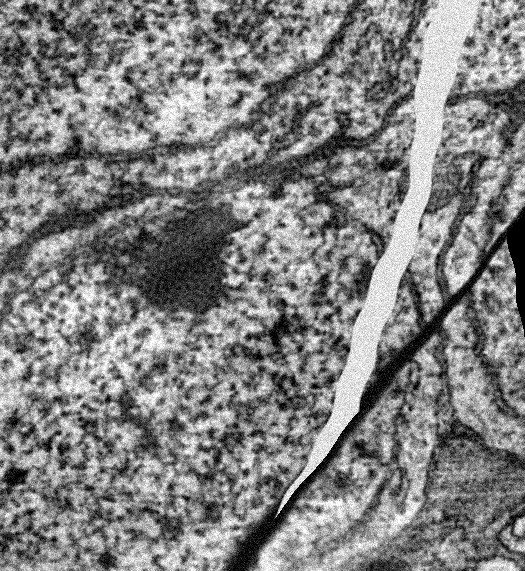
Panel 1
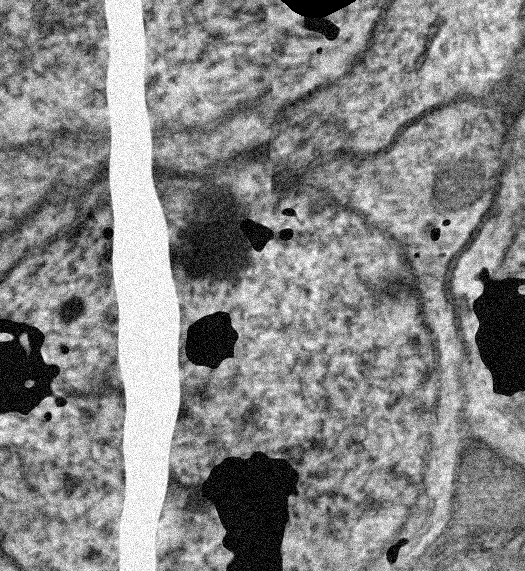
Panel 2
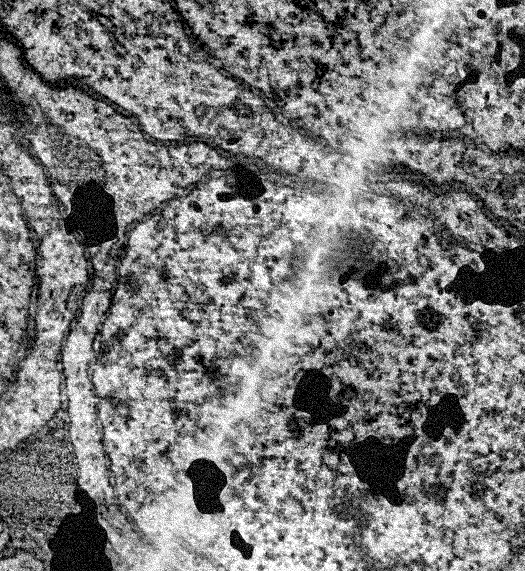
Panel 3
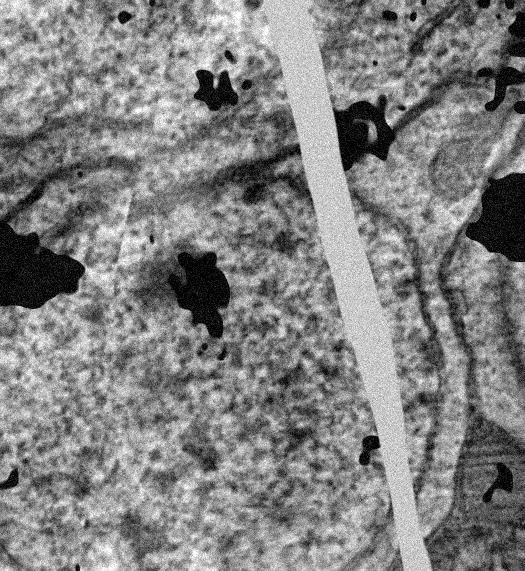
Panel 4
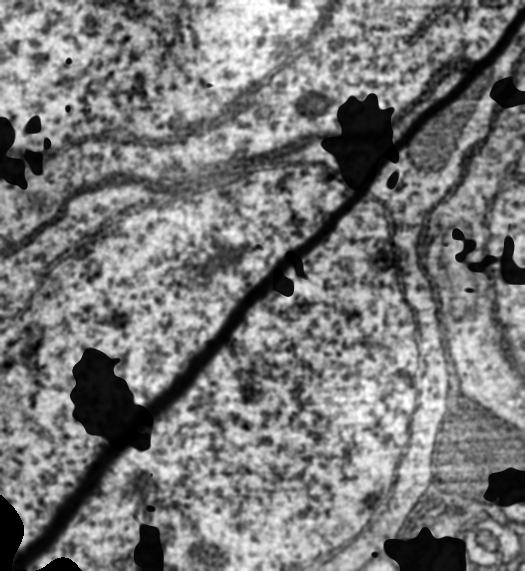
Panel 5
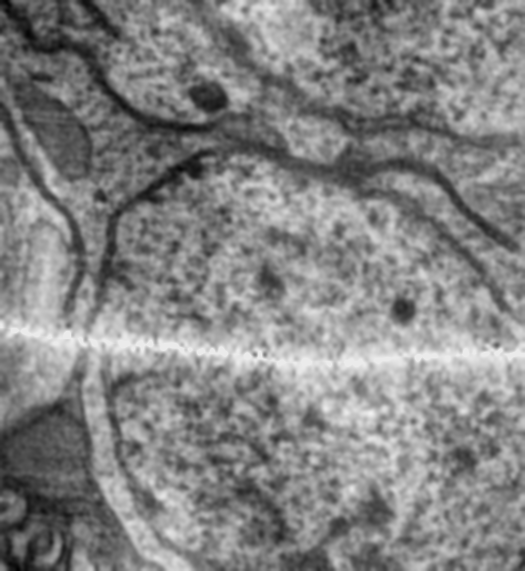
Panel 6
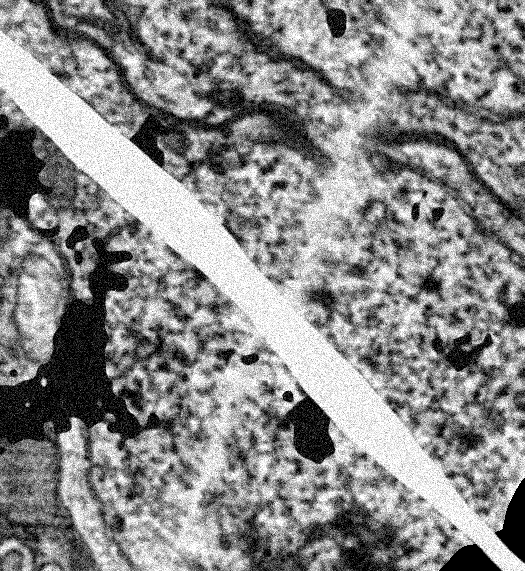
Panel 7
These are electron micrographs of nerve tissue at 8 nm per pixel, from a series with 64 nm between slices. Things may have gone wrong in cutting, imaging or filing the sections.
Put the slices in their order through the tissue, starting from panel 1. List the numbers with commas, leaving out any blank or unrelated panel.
1, 2, 3, 4, 5, 6, 7

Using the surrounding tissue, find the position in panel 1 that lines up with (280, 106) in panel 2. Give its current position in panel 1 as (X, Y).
(266, 85)

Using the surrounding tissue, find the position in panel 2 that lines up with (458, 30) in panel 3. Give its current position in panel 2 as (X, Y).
(39, 22)

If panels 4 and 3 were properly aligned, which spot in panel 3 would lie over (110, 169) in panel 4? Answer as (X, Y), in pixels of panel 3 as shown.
(405, 173)

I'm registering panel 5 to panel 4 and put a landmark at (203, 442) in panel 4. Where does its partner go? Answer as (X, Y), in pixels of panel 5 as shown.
(210, 404)

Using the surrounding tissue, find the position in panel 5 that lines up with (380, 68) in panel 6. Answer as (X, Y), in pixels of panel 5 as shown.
(138, 74)

